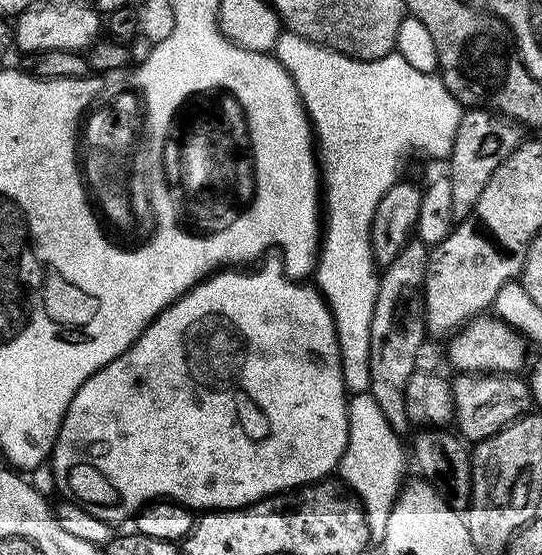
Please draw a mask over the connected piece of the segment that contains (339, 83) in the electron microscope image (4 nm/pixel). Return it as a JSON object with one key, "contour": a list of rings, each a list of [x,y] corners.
{"contour":[[[282,33],[275,42],[272,54],[292,77],[310,116],[316,140],[320,191],[324,196],[324,226],[320,231],[318,265],[312,272],[312,279],[334,318],[340,345],[342,380],[347,392],[366,393],[370,389],[368,329],[372,329],[372,309],[376,309],[379,277],[370,240],[376,205],[380,205],[380,197],[384,197],[384,193],[399,182],[401,175],[398,174],[413,151],[423,151],[430,159],[449,160],[463,108],[451,97],[437,74],[412,69],[412,65],[396,53],[376,61],[349,59],[347,55],[330,51],[299,35]]]}

